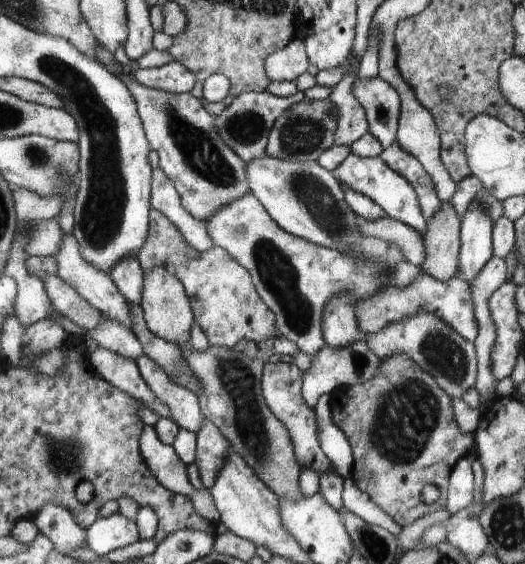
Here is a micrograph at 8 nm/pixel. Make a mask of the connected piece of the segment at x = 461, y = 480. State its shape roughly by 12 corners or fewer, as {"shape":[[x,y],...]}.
{"shape":[[471,456],[452,468],[447,493],[448,517],[474,499]]}

